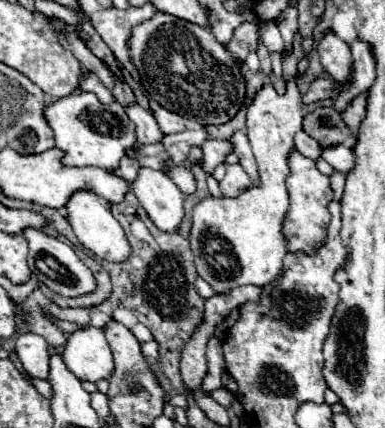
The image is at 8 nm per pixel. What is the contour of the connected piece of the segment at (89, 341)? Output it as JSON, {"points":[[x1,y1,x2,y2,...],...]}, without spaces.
{"points":[[89,327,71,333,65,351,65,365,79,381,99,381,111,377,115,365,103,329]]}

